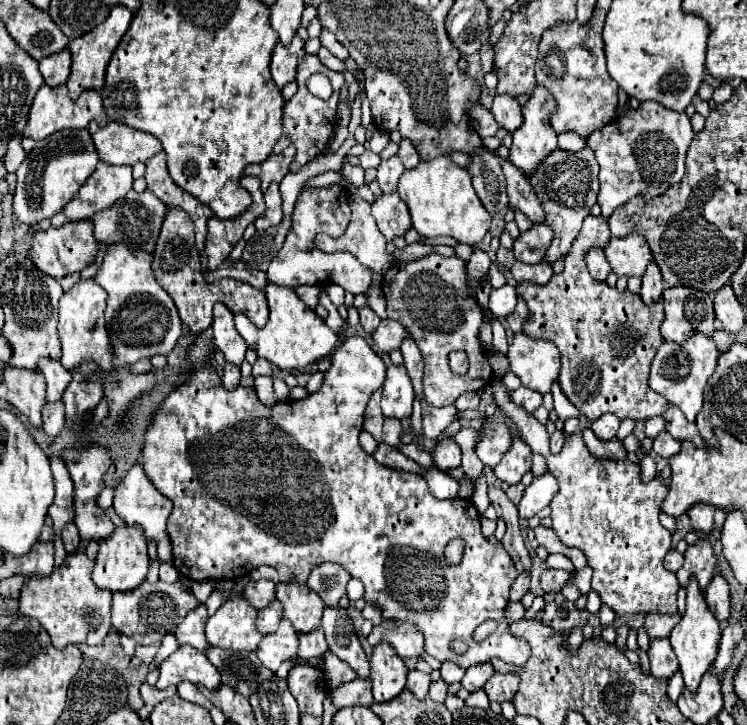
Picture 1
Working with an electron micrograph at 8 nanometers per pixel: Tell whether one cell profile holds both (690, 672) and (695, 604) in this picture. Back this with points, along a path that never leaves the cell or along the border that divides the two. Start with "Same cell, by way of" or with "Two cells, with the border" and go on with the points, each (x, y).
Same cell, by way of (689, 668), (696, 652)

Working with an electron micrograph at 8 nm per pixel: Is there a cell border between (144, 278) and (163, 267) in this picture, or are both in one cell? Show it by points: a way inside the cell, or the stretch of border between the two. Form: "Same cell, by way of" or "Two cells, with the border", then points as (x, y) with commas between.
Two cells, with the border (153, 253), (151, 267), (154, 271), (156, 282), (168, 292), (170, 298), (174, 301), (183, 325)

